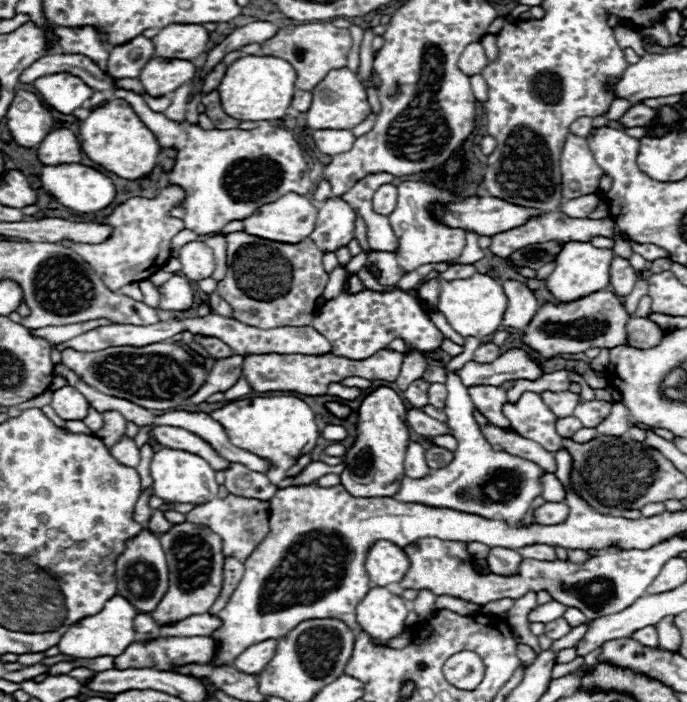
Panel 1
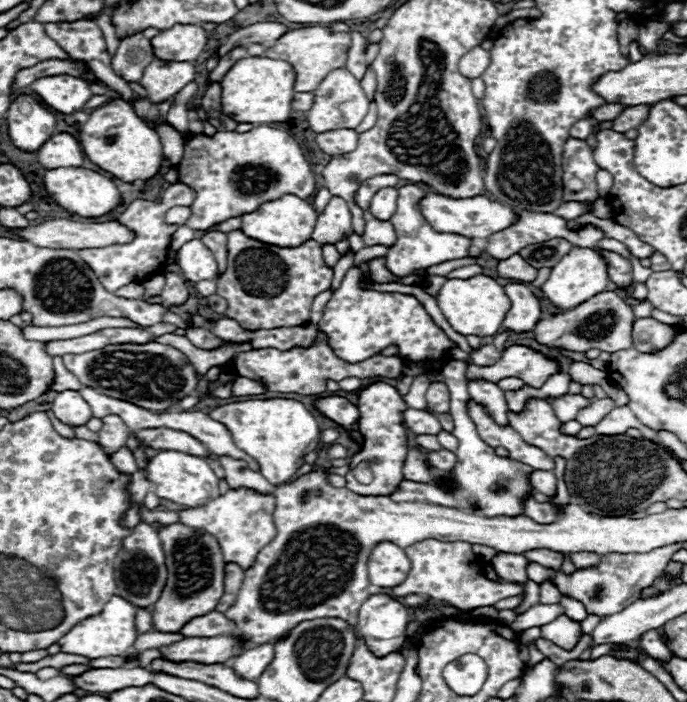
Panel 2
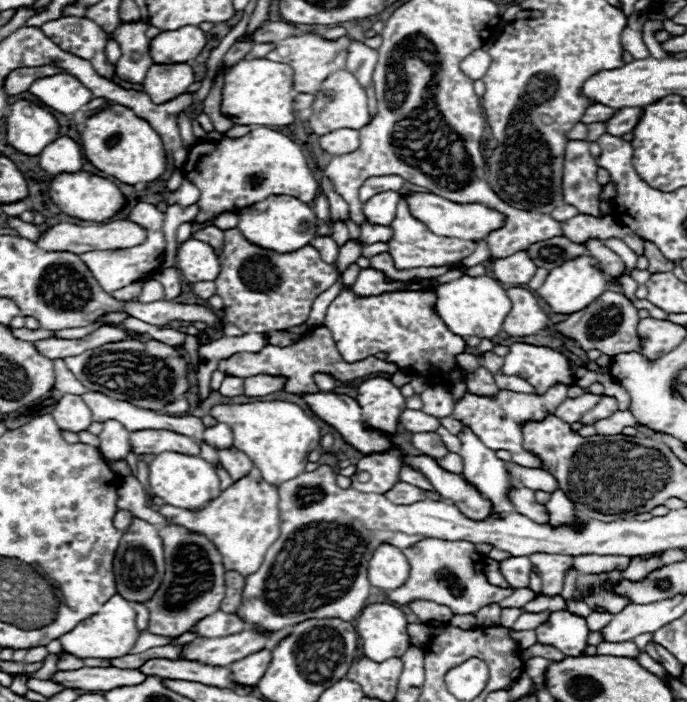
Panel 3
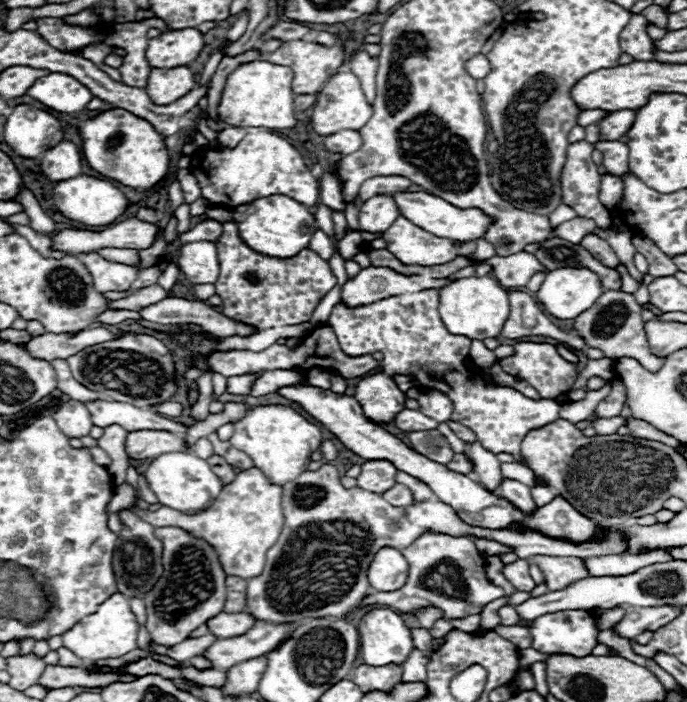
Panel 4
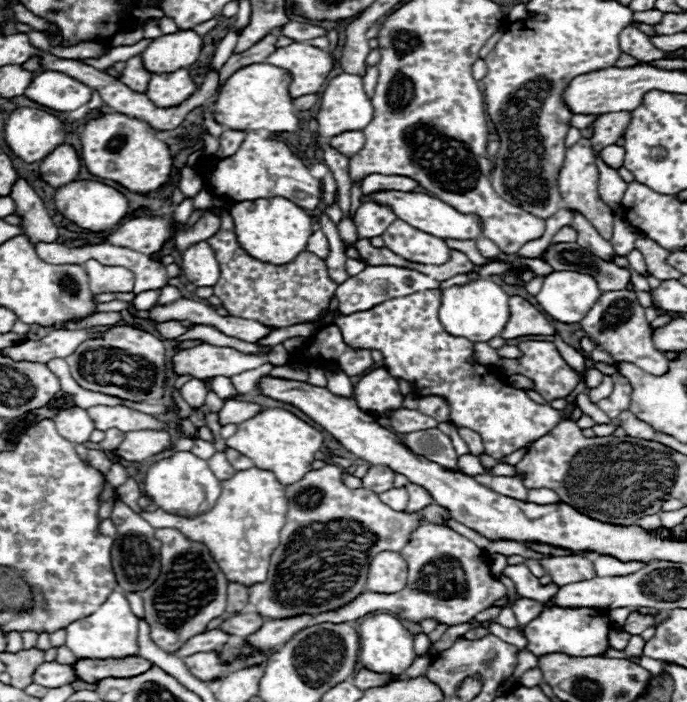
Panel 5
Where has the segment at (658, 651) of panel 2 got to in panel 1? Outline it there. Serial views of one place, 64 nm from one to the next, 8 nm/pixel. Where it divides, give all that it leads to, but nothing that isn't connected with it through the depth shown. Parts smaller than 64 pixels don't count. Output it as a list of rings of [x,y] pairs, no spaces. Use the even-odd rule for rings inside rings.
[[[642,628],[642,632],[636,632],[632,638],[638,640],[638,642],[642,642],[642,646],[660,648],[658,646],[658,632],[656,632],[656,628]]]

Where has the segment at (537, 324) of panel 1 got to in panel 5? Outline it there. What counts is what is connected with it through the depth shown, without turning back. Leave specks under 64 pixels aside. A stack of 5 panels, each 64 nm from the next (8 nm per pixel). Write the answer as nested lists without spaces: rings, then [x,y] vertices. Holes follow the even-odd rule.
[[[634,290],[602,292],[598,304],[594,304],[594,308],[586,314],[586,320],[580,322],[580,326],[592,340],[600,344],[602,350],[610,352],[616,360],[638,364],[638,368],[654,376],[664,376],[668,372],[668,360],[652,344],[650,324],[644,316],[644,308],[638,304]]]

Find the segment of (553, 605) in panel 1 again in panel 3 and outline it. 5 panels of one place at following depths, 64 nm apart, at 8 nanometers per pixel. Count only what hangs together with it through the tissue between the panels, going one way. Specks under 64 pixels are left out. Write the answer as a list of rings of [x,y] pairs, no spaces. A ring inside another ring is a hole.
[[[544,612],[544,614],[540,614],[540,616],[530,616],[530,614],[522,614],[516,622],[514,622],[514,630],[534,630],[534,628],[538,628],[540,624],[542,624],[542,620],[546,620],[546,616],[550,616],[550,612]]]

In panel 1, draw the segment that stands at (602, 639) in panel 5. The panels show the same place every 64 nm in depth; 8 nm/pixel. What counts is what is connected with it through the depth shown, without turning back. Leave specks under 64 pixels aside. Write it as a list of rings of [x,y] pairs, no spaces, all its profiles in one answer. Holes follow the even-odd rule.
[[[562,618],[562,620],[554,620],[550,624],[544,626],[544,636],[548,636],[550,640],[560,640],[562,636],[566,636],[572,630],[572,626]]]

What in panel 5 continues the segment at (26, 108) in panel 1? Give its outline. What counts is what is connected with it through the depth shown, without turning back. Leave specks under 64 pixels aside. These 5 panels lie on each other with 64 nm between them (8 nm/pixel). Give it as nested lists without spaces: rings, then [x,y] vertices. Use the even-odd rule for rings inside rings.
[[[18,108],[10,114],[4,126],[6,144],[28,164],[44,160],[50,152],[66,142],[64,124],[36,108]]]

